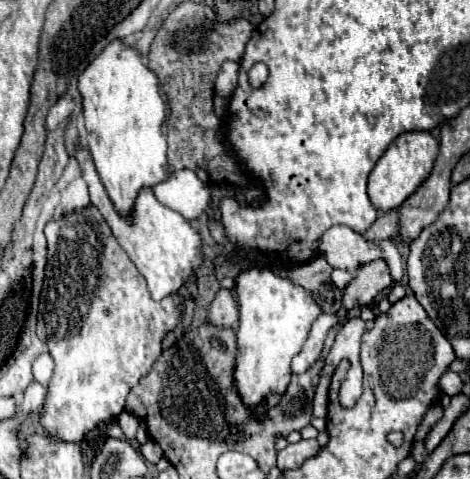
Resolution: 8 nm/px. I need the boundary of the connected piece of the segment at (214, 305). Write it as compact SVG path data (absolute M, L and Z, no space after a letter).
M221 288L215 294L215 298L209 306L207 322L215 324L215 326L227 326L227 328L239 326L239 308L237 308L237 302L233 298L233 290Z

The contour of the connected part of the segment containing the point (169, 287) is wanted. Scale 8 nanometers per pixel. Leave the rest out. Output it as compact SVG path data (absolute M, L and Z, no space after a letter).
M75 146L75 158L77 158L79 168L83 172L83 178L89 186L89 198L93 200L93 204L99 208L99 212L107 220L107 224L113 230L113 236L117 238L121 248L129 254L129 258L133 260L137 270L145 276L153 300L161 300L163 296L177 292L185 284L185 280L189 280L195 274L195 268L201 262L201 252L199 252L201 238L199 238L199 234L191 228L191 224L179 212L163 206L155 198L151 188L143 188L135 200L131 214L121 216L115 210L111 198L105 192L105 186L99 180L99 174L93 166L89 150Z

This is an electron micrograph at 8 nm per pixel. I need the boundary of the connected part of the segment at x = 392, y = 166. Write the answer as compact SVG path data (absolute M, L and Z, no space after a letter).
M405 132L393 140L393 144L385 150L385 154L377 160L373 172L369 174L369 198L371 204L381 210L389 212L399 208L431 174L435 158L439 152L439 142L429 132Z

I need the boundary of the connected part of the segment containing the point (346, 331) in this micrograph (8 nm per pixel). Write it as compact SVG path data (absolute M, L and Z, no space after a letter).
M353 318L349 320L337 334L331 352L325 358L325 366L321 370L321 376L325 374L333 374L335 366L347 358L351 364L359 362L359 344L361 344L361 336L365 332L365 322L361 318Z

